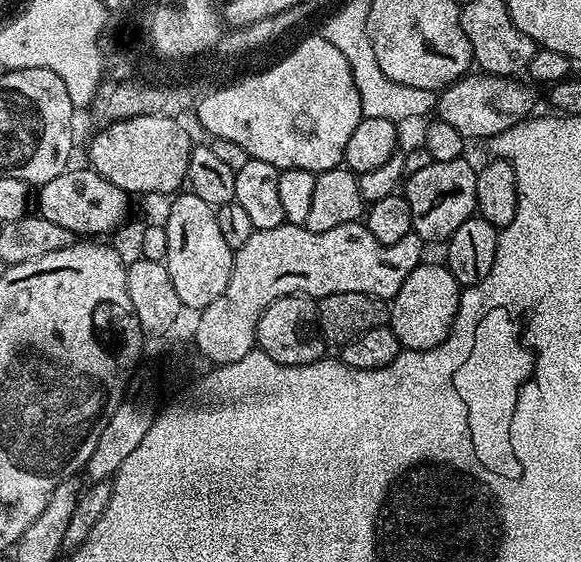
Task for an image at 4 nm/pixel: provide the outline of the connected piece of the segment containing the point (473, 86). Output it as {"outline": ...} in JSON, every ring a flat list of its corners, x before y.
{"outline":[[466,74,449,87,440,89,435,109,436,119,447,122,447,126,455,126,466,141,488,141,534,111,532,108,537,96,528,88,528,83,520,84,520,79,507,76,473,75]]}

